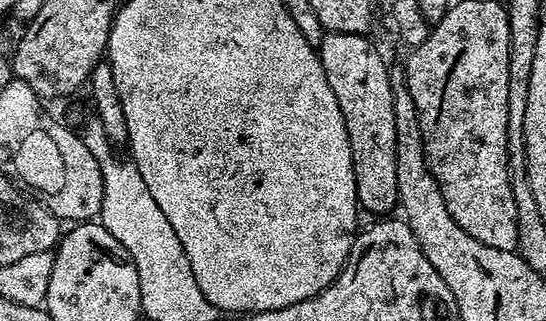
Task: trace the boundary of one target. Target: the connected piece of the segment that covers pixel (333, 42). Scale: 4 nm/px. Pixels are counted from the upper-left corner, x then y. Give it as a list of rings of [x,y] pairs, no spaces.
[[[323,33],[320,57],[328,84],[332,84],[332,92],[336,92],[336,104],[340,104],[340,112],[344,112],[359,207],[378,214],[374,216],[386,216],[393,211],[390,209],[398,206],[396,116],[392,112],[390,66],[368,39],[366,34]]]

